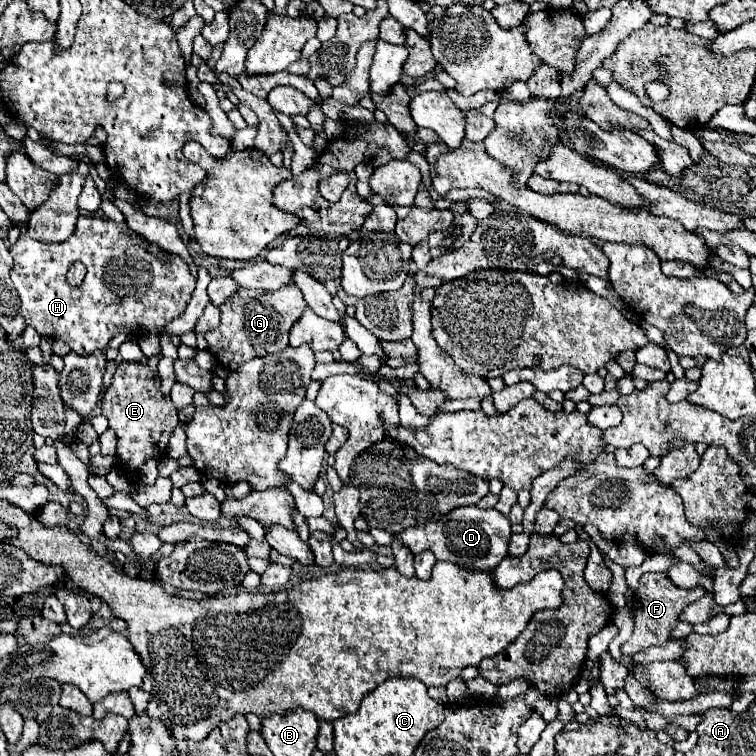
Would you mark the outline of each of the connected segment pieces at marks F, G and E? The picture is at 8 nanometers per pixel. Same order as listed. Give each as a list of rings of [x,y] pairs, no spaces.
[[[644,573],[640,577],[640,585],[634,591],[634,599],[632,599],[632,611],[634,611],[634,633],[632,637],[622,645],[622,655],[631,657],[637,653],[637,649],[648,649],[652,645],[660,645],[666,643],[670,637],[670,631],[678,625],[678,617],[680,611],[684,611],[684,607],[688,607],[688,603],[700,599],[704,593],[704,589],[698,585],[694,589],[680,589],[672,583],[672,579],[668,579],[668,573]]]
[[[288,283],[288,287],[280,287],[276,291],[240,289],[236,295],[232,295],[232,299],[226,299],[218,307],[222,321],[214,331],[206,333],[208,347],[222,367],[234,371],[252,357],[286,349],[288,331],[292,329],[292,323],[300,319],[306,307],[304,295],[294,283]]]
[[[122,361],[114,373],[112,385],[102,399],[102,413],[118,435],[118,461],[130,471],[138,471],[144,459],[166,455],[168,439],[178,425],[178,409],[168,395],[162,395],[158,375],[140,363]]]

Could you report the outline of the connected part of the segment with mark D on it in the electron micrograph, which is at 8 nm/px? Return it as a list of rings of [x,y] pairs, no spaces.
[[[456,507],[440,521],[410,527],[396,535],[414,555],[420,555],[424,549],[430,549],[436,559],[450,561],[460,567],[468,569],[494,569],[508,553],[508,539],[510,539],[510,519],[500,515],[496,509],[478,509],[478,507]]]

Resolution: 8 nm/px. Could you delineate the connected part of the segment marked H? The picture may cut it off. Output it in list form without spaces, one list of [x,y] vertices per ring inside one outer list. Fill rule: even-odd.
[[[80,215],[74,235],[64,243],[44,243],[32,239],[30,235],[20,235],[10,247],[10,255],[14,259],[10,279],[20,295],[20,313],[26,319],[26,325],[32,325],[44,337],[62,339],[72,351],[80,355],[90,355],[92,351],[104,349],[116,333],[130,333],[138,339],[150,333],[160,335],[160,331],[174,317],[184,313],[192,299],[196,279],[182,257],[170,253],[172,263],[160,263],[160,259],[156,259],[156,255],[148,255],[140,243],[144,243],[144,237],[130,231],[128,225],[116,225],[114,221],[102,219],[98,215]],[[72,261],[82,261],[88,269],[80,287],[72,287],[66,281]]]

